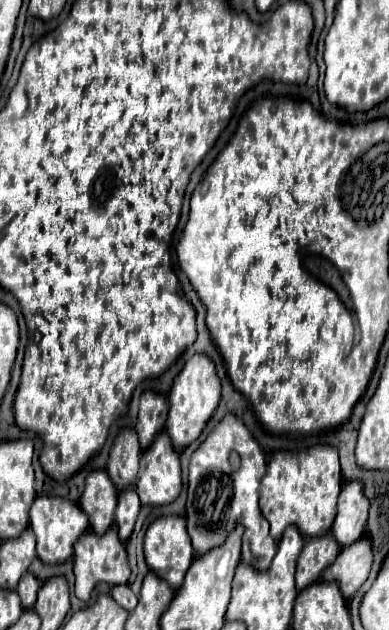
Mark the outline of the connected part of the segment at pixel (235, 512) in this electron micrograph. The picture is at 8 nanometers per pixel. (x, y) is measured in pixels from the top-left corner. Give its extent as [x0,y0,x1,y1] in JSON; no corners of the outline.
[186,413,276,569]

